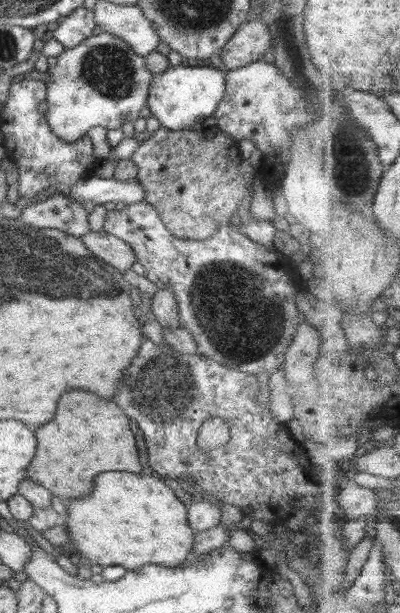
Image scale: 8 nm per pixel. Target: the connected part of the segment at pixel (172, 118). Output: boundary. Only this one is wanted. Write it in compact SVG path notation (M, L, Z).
M210 66L167 67L153 74L146 104L150 115L156 117L159 125L179 131L190 129L194 123L202 123L206 116L212 116L224 92L225 73Z

